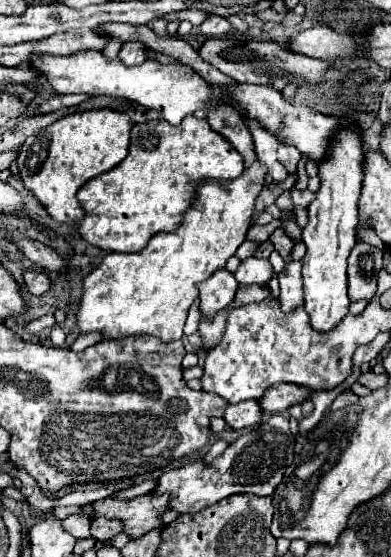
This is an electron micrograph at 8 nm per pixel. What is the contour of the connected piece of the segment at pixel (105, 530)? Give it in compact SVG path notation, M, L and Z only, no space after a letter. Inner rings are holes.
M91 521L93 525L93 537L99 541L107 541L113 535L121 533L121 525L117 525L117 521Z

